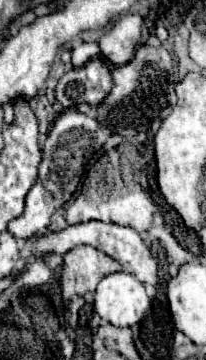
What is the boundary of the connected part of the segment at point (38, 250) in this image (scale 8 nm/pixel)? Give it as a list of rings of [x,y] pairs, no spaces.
[[[87,221],[87,223],[79,223],[79,225],[71,225],[63,231],[57,233],[47,233],[41,235],[37,239],[33,239],[33,257],[31,261],[47,255],[47,253],[59,253],[65,255],[67,251],[71,251],[77,245],[91,245],[103,253],[107,253],[109,257],[113,257],[115,261],[121,263],[125,273],[135,275],[141,283],[145,285],[157,285],[157,261],[151,257],[151,251],[147,249],[147,245],[143,243],[143,239],[139,237],[139,233],[131,227],[121,227],[115,223],[103,223],[103,221]]]

